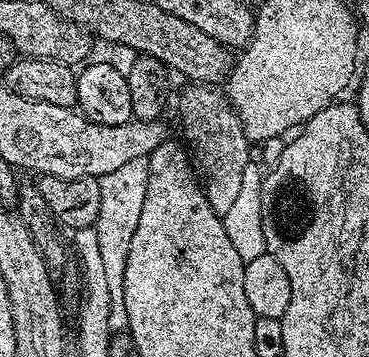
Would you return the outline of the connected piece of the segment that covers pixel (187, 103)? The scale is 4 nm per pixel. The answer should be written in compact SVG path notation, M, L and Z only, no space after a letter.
M196 83L188 84L182 91L179 113L185 135L183 139L201 174L203 191L210 208L221 217L227 215L240 199L244 171L251 163L251 144L245 137L240 117L218 86Z

